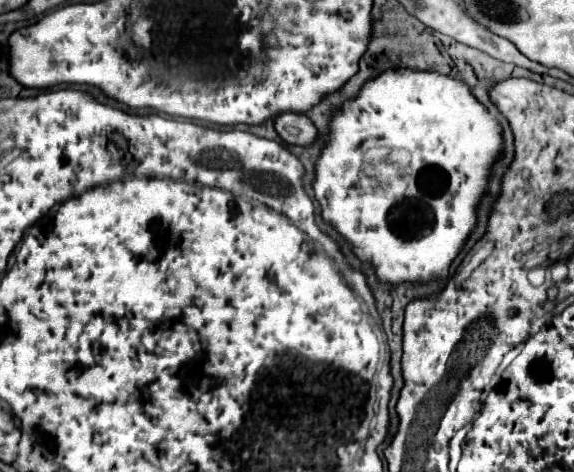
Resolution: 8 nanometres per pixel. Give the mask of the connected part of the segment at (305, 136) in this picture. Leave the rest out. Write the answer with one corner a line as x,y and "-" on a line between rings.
297,112
279,114
275,118
275,130
283,142
297,144
297,146
311,144
317,134
311,120
305,114
297,114

